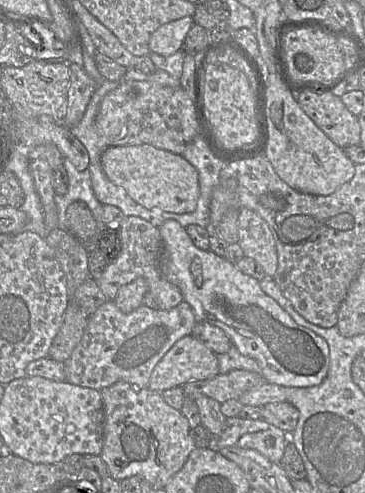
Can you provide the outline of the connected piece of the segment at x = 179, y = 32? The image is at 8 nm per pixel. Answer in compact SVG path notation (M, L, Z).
M185 16L161 25L150 36L150 51L167 57L181 50L193 24L193 16Z

